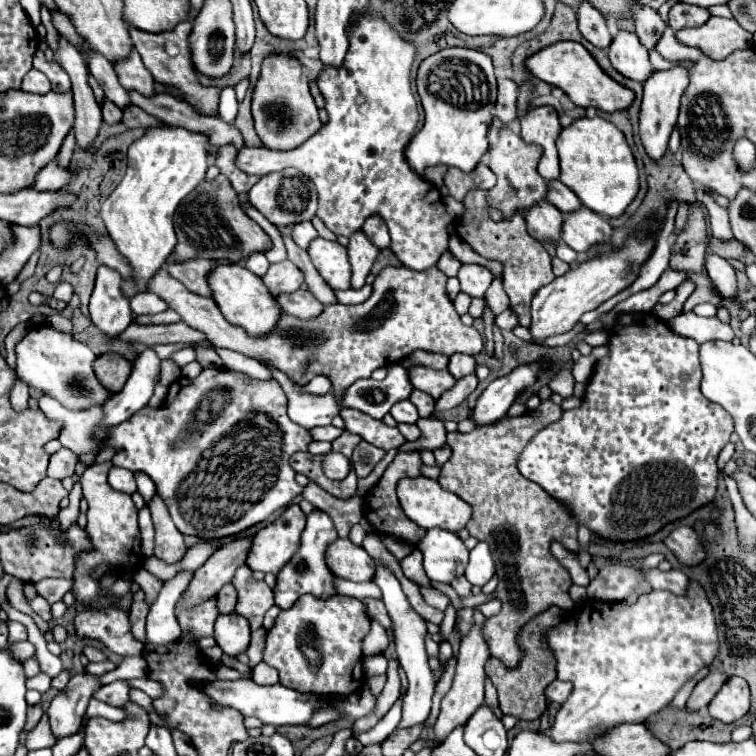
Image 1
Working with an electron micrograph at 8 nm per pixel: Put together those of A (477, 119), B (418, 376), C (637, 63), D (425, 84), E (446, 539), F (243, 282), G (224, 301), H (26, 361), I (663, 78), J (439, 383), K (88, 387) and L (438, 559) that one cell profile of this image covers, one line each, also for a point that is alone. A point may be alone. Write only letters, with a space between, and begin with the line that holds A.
A D
B J
C
E L
F G
H K
I

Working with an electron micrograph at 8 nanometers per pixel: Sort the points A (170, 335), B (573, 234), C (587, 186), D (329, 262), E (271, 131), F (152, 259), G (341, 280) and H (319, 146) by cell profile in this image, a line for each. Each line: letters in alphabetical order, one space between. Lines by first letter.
A
B
C
D G
E
F
H

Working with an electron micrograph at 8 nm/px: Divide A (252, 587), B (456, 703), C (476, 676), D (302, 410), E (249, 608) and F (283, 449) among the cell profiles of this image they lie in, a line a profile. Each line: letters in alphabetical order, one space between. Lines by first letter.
A E
B C
D
F

